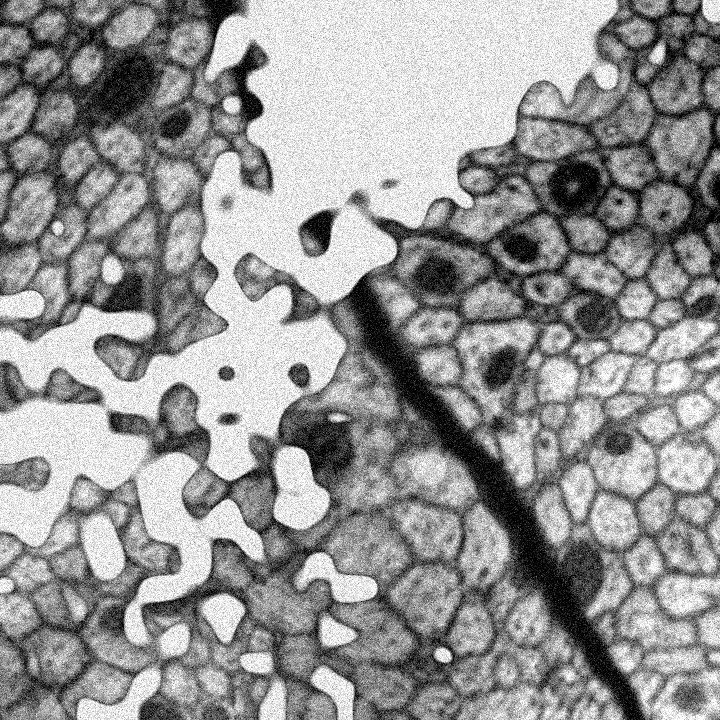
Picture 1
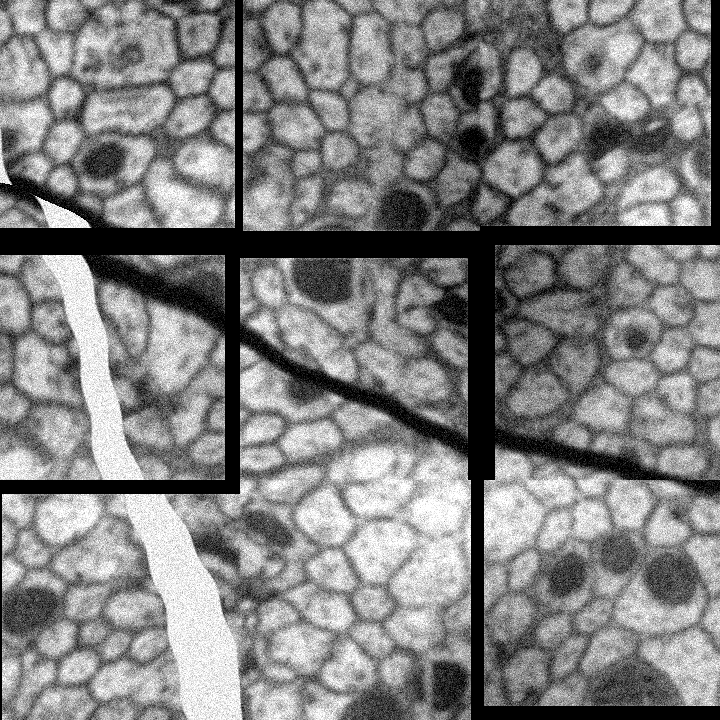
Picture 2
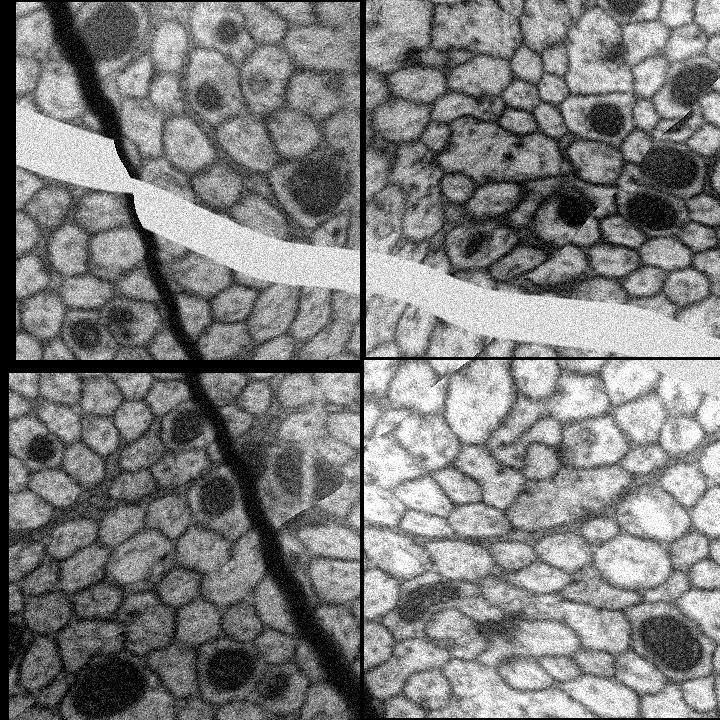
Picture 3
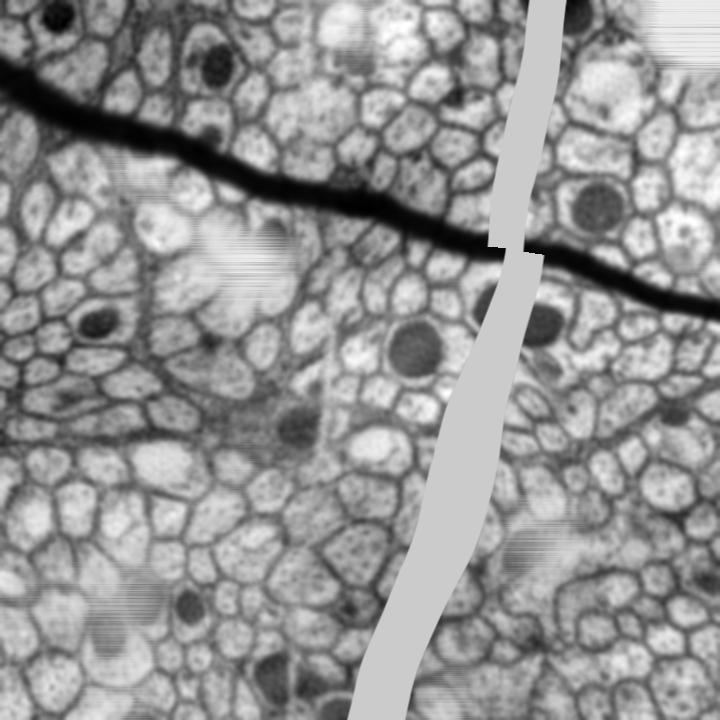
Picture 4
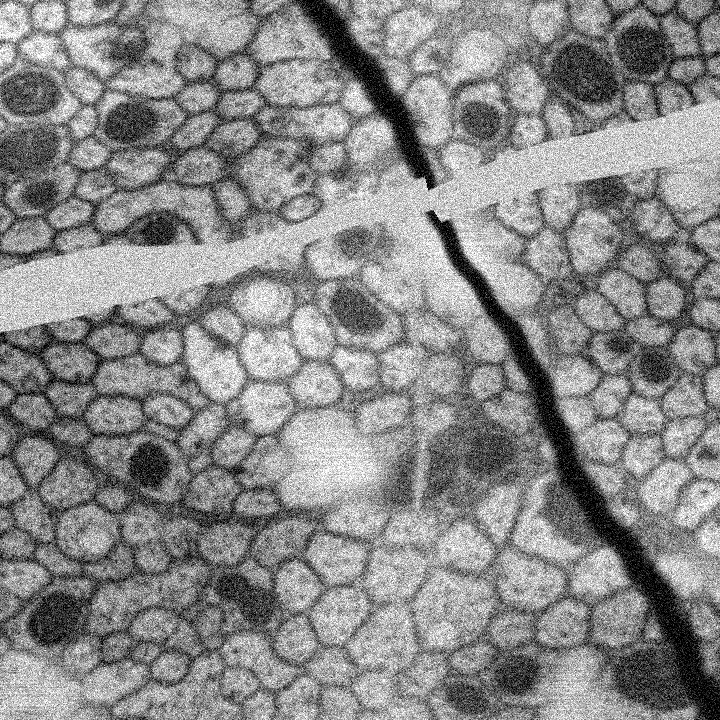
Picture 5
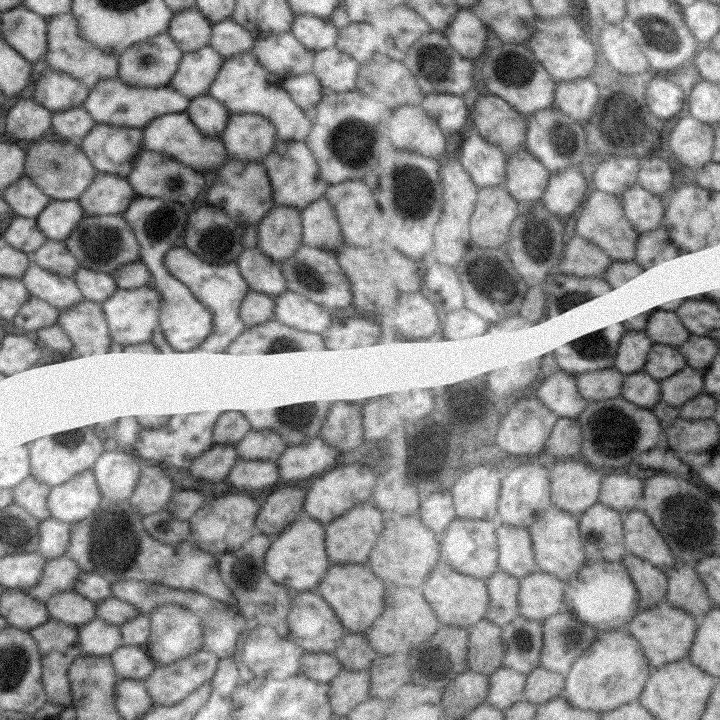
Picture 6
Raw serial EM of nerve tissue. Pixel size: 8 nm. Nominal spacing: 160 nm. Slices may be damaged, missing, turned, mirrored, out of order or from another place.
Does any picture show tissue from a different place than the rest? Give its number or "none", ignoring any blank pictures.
none

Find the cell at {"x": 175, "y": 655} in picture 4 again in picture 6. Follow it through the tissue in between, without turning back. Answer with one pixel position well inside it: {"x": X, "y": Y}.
{"x": 543, "y": 686}

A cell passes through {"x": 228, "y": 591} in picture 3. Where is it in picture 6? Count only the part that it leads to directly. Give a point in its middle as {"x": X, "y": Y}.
{"x": 472, "y": 546}

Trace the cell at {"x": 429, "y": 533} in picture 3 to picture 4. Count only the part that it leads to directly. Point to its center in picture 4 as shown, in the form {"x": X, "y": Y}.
{"x": 511, "y": 442}

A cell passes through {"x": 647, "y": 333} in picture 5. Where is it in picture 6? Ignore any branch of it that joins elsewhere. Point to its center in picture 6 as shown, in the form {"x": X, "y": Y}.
{"x": 658, "y": 253}

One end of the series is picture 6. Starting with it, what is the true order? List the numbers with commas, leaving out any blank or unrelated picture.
6, 1, 4, 2, 3, 5

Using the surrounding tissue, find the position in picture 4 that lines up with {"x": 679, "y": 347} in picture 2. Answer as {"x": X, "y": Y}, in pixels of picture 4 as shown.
{"x": 48, "y": 338}

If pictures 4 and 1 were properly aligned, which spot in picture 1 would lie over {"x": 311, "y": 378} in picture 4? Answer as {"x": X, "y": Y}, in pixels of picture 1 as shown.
{"x": 326, "y": 396}

